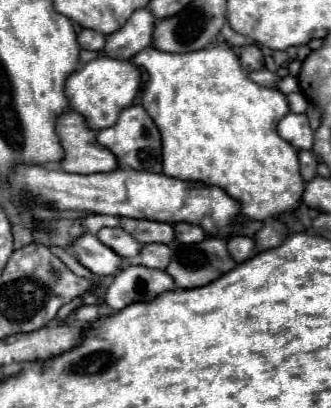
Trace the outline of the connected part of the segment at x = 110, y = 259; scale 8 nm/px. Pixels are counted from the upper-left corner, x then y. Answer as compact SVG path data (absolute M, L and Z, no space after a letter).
M94 234L80 236L74 242L74 250L78 252L80 262L96 276L112 276L126 264L126 260L120 254L104 246Z

